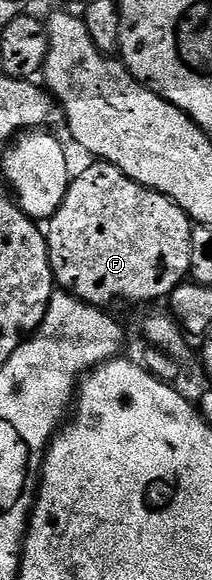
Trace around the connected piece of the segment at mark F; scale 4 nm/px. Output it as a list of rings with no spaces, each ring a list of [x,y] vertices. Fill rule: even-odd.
[[[108,161],[91,163],[87,170],[79,178],[72,180],[67,186],[67,194],[61,203],[59,210],[53,214],[45,225],[47,239],[47,254],[51,264],[51,274],[55,276],[55,284],[62,292],[70,293],[78,301],[84,301],[90,305],[111,307],[114,301],[159,301],[170,298],[171,292],[188,280],[191,272],[191,230],[193,222],[181,207],[177,207],[165,195],[161,195],[155,189],[146,189],[141,183],[129,179],[117,167],[113,167]]]

